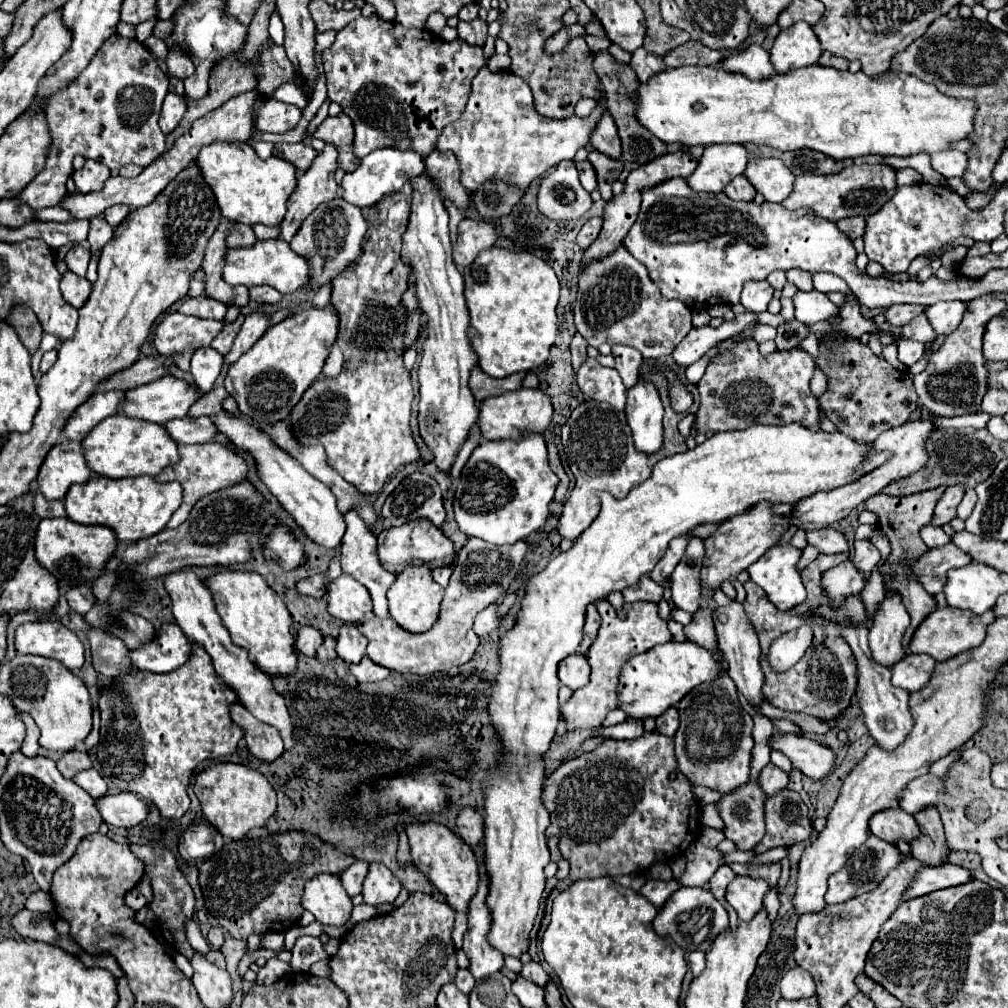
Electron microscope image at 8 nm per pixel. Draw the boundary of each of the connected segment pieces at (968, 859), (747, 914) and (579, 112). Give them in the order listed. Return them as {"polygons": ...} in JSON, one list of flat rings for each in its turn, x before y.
{"polygons":[[[951,852,949,862,955,864,955,866,967,868,975,880,981,880,981,882,987,882,987,884,991,884,991,886,995,886,995,888,1001,888,1001,886,999,886,995,880,991,880,991,878,985,874,985,870,981,868,981,856,979,856,977,852]],[[737,876,727,886,727,902,735,908,739,918,743,922,751,922,753,916,763,908,763,898,769,890,769,884,763,884,763,880,755,880,749,876]],[[582,98,575,107,575,115,584,118,587,117,597,105,597,101,592,98]]]}

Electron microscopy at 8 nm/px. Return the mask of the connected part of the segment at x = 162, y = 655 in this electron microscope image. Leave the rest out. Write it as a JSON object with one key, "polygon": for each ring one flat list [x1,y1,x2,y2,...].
{"polygon":[[167,624,147,648,133,650,131,658,139,670,167,674,181,668,191,656,191,642,177,624]]}

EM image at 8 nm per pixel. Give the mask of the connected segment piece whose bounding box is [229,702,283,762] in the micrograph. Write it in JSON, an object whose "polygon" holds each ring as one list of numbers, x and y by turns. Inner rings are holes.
{"polygon":[[239,702,229,704,229,712,233,722,245,730,245,742,253,756,265,762,273,762,283,754,283,740,277,728,251,716,251,712,247,712,247,708,243,708]]}

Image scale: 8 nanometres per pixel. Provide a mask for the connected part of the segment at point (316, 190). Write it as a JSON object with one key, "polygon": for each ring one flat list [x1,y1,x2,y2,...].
{"polygon":[[325,144,323,152,313,160,313,166,299,176,297,188,287,202,287,214,281,222,279,238,289,242,295,236,299,224,321,204,337,194,335,172,339,168,337,148,333,144]]}

